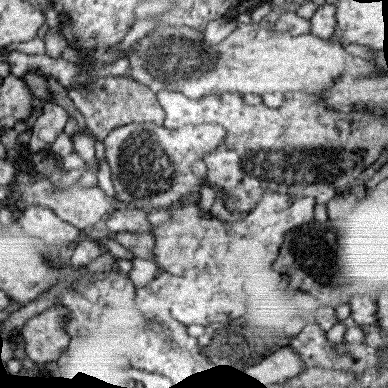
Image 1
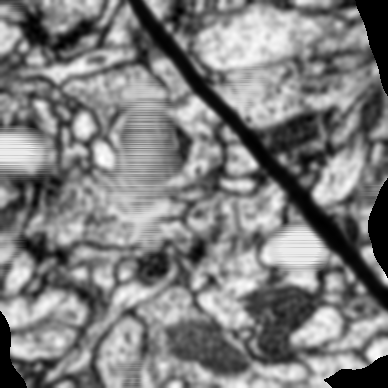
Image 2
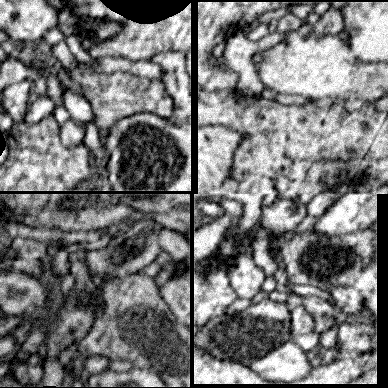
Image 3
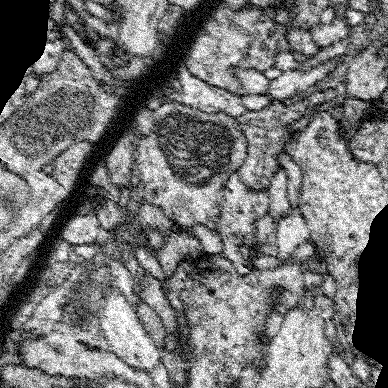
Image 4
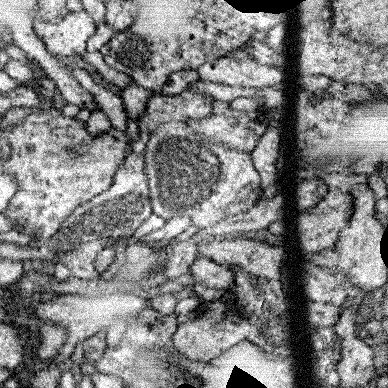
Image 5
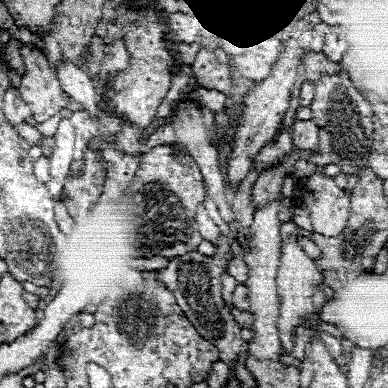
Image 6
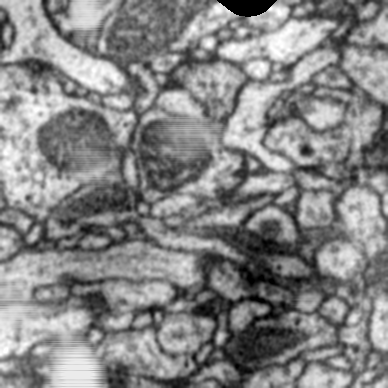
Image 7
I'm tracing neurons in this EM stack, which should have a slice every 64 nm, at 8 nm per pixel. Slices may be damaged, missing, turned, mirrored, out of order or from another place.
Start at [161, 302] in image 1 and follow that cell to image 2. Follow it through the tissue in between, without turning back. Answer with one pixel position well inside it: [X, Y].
[222, 273]

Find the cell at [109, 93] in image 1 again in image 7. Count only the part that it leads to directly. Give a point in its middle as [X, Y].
[216, 82]

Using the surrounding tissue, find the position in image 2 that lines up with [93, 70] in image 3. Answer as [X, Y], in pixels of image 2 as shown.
[80, 71]

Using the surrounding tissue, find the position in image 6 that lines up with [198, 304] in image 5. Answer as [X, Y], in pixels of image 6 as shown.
[289, 210]

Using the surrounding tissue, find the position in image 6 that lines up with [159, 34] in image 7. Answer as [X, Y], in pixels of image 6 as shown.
[33, 225]

